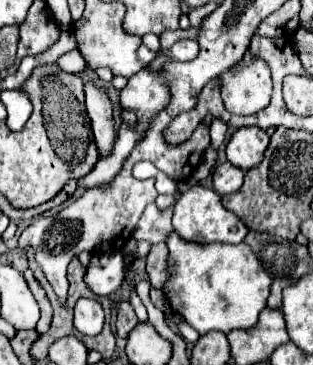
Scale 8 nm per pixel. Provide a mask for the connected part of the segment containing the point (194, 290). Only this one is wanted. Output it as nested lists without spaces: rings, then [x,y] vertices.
[[[172,232],[166,238],[166,244],[170,262],[174,264],[174,276],[166,286],[168,302],[198,334],[210,330],[228,334],[236,328],[252,328],[258,322],[258,314],[266,308],[272,278],[244,242],[236,246],[192,244]]]

